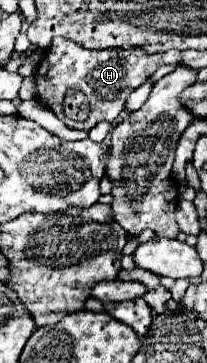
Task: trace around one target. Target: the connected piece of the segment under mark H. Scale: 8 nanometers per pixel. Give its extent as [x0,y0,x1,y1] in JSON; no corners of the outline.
[35,37,181,131]

